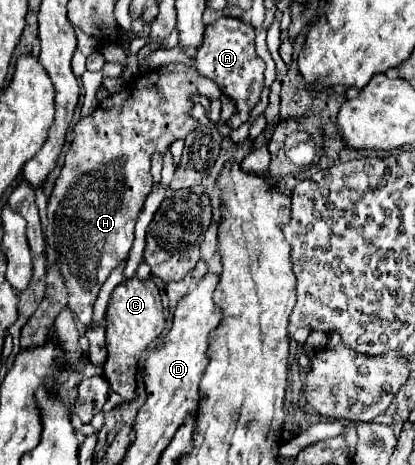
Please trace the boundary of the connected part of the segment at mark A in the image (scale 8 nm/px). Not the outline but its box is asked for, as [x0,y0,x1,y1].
[196,16,266,128]

